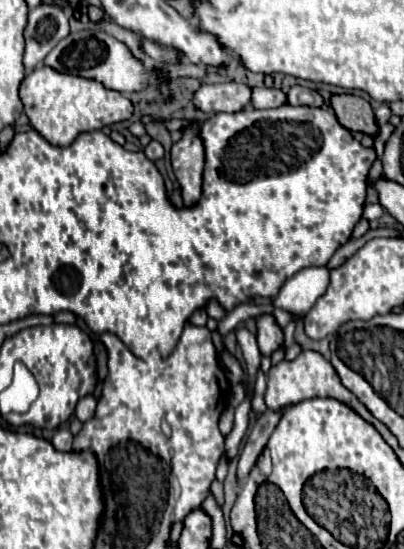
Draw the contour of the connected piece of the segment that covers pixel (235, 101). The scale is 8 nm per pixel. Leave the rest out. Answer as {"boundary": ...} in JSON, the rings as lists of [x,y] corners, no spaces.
{"boundary":[[[223,82],[223,84],[201,84],[199,90],[193,94],[191,102],[205,114],[217,114],[217,112],[237,112],[245,108],[249,100],[251,88],[247,84]]]}

